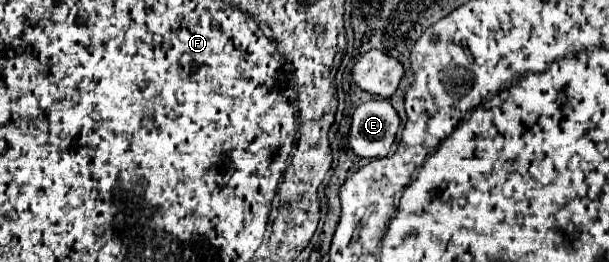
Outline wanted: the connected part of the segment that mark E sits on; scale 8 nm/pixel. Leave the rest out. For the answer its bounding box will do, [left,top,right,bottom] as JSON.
[349,99,399,159]

